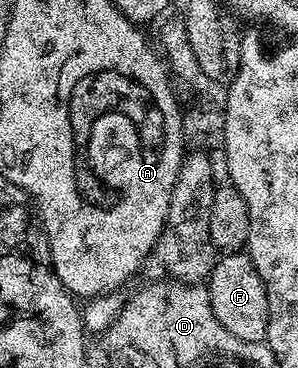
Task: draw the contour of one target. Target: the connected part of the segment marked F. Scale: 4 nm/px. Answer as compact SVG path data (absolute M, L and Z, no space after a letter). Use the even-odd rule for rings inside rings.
M222 254L213 266L213 272L209 274L207 286L211 297L211 309L215 309L215 317L219 317L219 325L223 325L227 333L239 337L239 341L266 342L265 334L269 324L267 289L248 254Z

